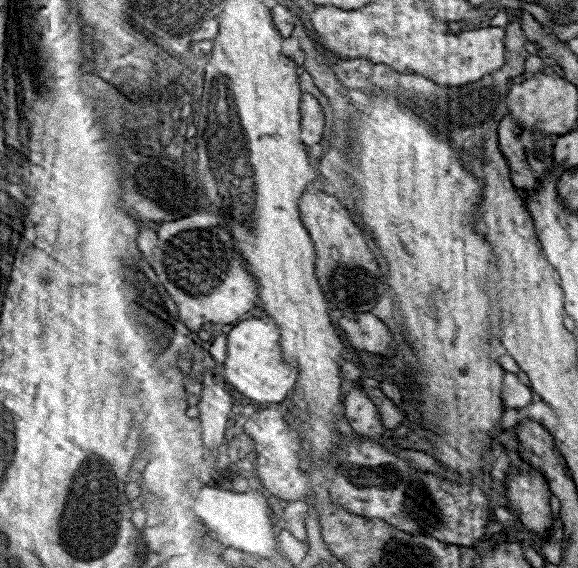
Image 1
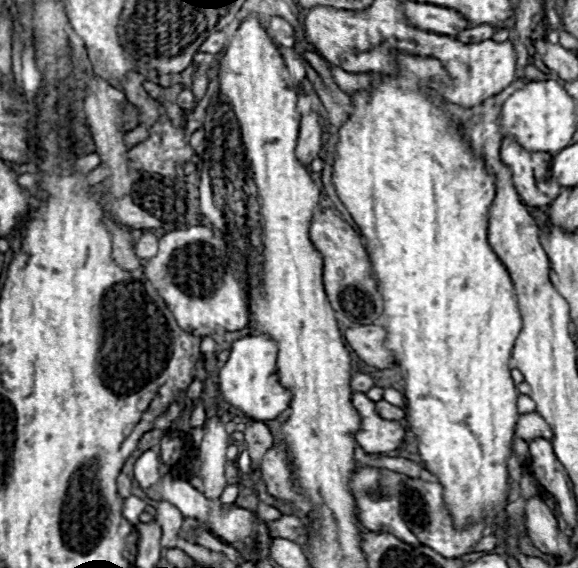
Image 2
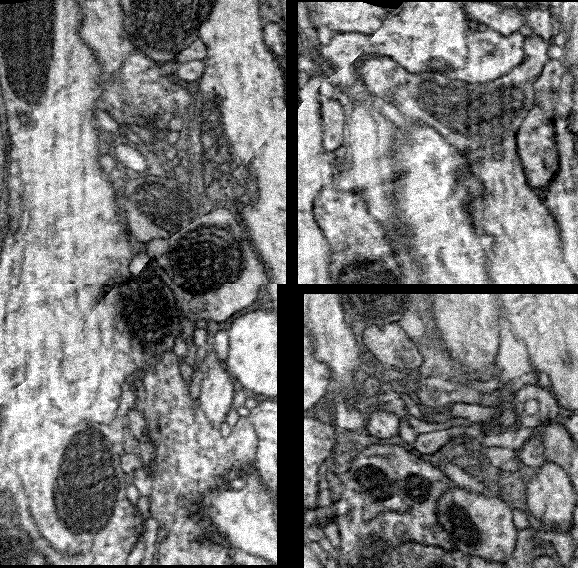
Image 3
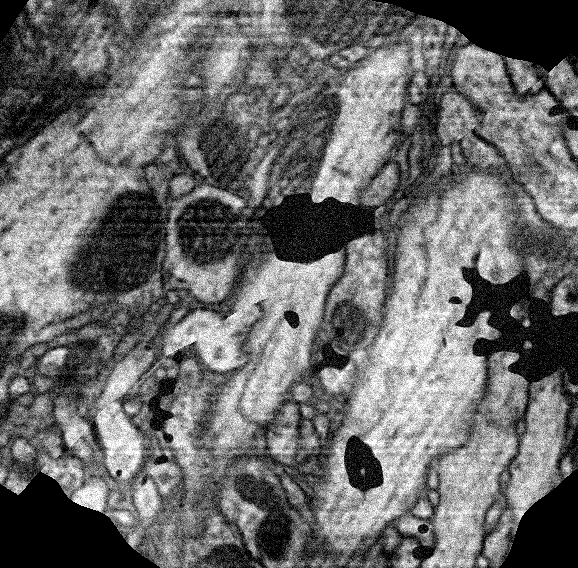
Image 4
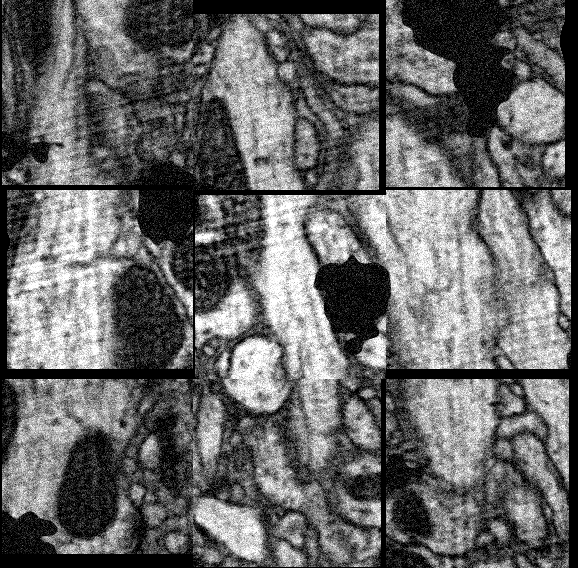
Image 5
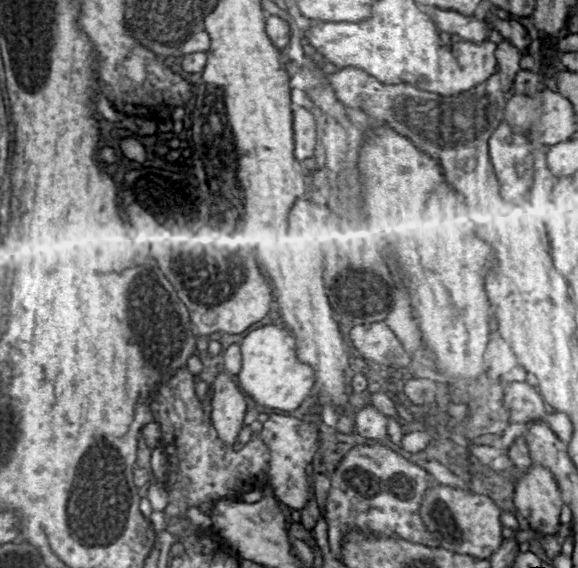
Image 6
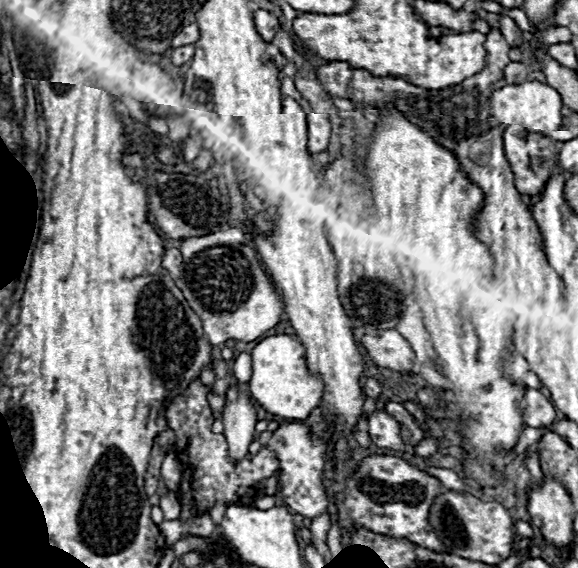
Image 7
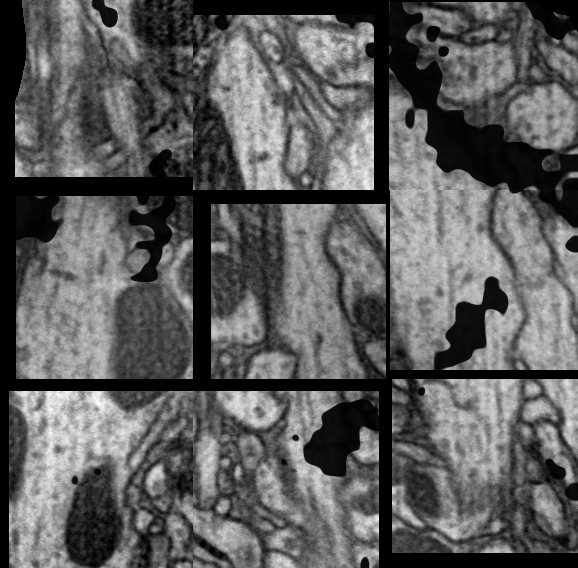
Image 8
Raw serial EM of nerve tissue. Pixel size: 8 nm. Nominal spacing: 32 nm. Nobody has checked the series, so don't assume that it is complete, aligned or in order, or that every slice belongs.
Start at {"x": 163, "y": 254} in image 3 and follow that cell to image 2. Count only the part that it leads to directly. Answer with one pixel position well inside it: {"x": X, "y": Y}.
{"x": 146, "y": 245}

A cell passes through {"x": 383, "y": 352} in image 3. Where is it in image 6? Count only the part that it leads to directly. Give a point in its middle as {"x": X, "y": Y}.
{"x": 376, "y": 343}

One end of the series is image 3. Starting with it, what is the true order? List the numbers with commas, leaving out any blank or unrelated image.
3, 6, 7, 1, 5, 4, 8, 2

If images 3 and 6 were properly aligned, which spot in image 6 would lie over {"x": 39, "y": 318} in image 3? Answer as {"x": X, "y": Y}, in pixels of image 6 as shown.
{"x": 71, "y": 309}

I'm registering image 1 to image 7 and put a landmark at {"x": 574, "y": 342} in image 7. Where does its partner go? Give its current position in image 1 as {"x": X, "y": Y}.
{"x": 548, "y": 329}

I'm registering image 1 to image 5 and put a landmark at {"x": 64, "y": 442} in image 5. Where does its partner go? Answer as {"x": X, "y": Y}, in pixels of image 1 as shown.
{"x": 65, "y": 467}

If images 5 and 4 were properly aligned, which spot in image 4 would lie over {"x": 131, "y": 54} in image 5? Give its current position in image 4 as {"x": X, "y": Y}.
{"x": 278, "y": 20}

